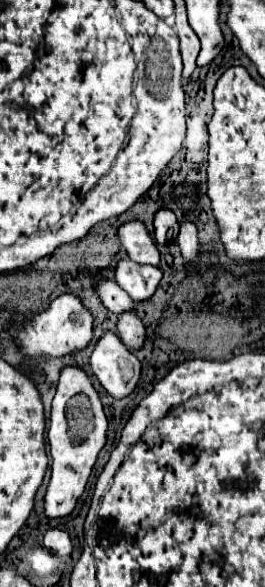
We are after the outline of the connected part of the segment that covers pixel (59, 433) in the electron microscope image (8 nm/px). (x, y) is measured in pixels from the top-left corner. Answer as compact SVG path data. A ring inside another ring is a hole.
M69 366L69 368L63 368L61 372L57 394L53 398L51 424L49 424L47 438L49 438L49 446L53 454L53 472L51 472L51 480L45 492L43 512L47 518L53 520L53 518L65 518L73 512L77 500L85 492L85 486L97 462L97 456L107 442L107 416L103 412L97 390L93 388L89 376L81 368ZM77 394L87 396L89 406L85 410L69 408L69 400Z

